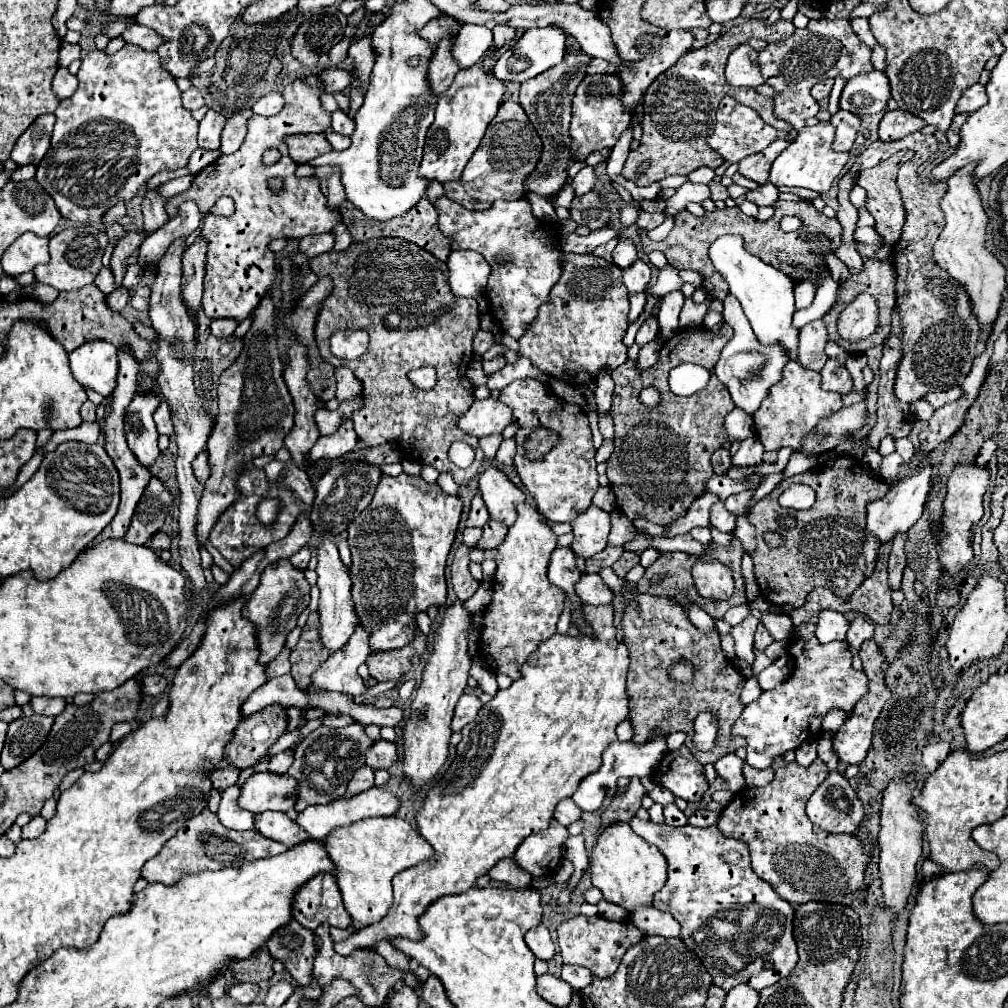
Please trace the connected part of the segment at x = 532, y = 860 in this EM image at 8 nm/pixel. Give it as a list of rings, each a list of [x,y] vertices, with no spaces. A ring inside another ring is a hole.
[[[556,820],[550,822],[548,828],[538,830],[528,836],[518,850],[514,852],[514,862],[526,870],[532,878],[540,878],[544,874],[554,876],[560,860],[562,860],[562,844],[568,840],[568,832]]]

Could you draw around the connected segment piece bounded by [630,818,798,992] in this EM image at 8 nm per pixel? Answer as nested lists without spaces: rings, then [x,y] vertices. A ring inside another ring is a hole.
[[[632,818],[630,826],[638,832],[638,836],[654,844],[668,862],[668,880],[664,888],[654,894],[654,908],[672,914],[680,922],[682,942],[698,954],[716,986],[728,992],[736,984],[746,982],[750,988],[760,992],[762,988],[792,974],[798,964],[798,950],[792,936],[794,908],[786,900],[778,898],[778,894],[774,894],[774,890],[752,872],[750,854],[744,842],[726,838],[716,826],[698,828],[686,824],[682,828],[674,828],[668,824],[642,822],[638,818]]]

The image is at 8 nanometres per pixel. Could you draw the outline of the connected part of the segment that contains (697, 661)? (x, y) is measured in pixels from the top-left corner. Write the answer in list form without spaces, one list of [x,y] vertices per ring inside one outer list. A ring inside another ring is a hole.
[[[624,580],[622,584],[622,602],[624,602],[624,612],[622,612],[622,632],[624,632],[624,640],[630,646],[630,680],[628,680],[628,694],[630,694],[630,724],[634,728],[634,744],[646,744],[656,736],[656,730],[662,730],[662,736],[668,738],[674,732],[684,732],[686,734],[686,746],[690,748],[690,752],[696,760],[700,760],[702,764],[710,764],[716,762],[718,758],[722,758],[728,752],[736,752],[738,748],[746,747],[746,739],[738,736],[732,736],[732,726],[738,720],[738,716],[744,710],[744,704],[740,700],[742,688],[744,688],[744,674],[738,672],[736,666],[732,666],[732,662],[722,654],[722,646],[720,646],[720,632],[714,628],[710,632],[702,632],[698,630],[686,610],[682,610],[682,606],[670,598],[670,596],[652,596],[652,594],[640,594],[636,590],[636,584],[630,584],[628,580]],[[678,658],[688,658],[694,664],[696,676],[694,682],[690,682],[690,686],[674,686],[674,682],[670,682],[668,678],[668,664],[678,660]],[[698,712],[714,712],[716,716],[720,716],[720,738],[718,738],[718,746],[712,752],[700,752],[694,748],[692,744],[692,722],[696,718]]]

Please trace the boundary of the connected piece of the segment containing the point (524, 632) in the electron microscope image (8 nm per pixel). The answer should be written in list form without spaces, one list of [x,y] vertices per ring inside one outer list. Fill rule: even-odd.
[[[522,504],[522,506],[518,506],[518,518],[516,518],[514,526],[508,528],[508,534],[504,536],[502,544],[498,546],[498,554],[494,558],[498,564],[496,578],[494,578],[494,596],[482,614],[482,630],[488,630],[490,634],[482,636],[482,640],[480,640],[480,656],[496,674],[506,674],[510,678],[518,678],[520,666],[528,658],[528,654],[534,652],[542,640],[550,638],[556,632],[556,622],[562,614],[564,598],[566,598],[566,594],[560,588],[552,586],[546,578],[546,566],[548,566],[552,550],[556,548],[556,538],[558,536],[542,520],[542,514],[538,514],[538,510],[534,506]]]

